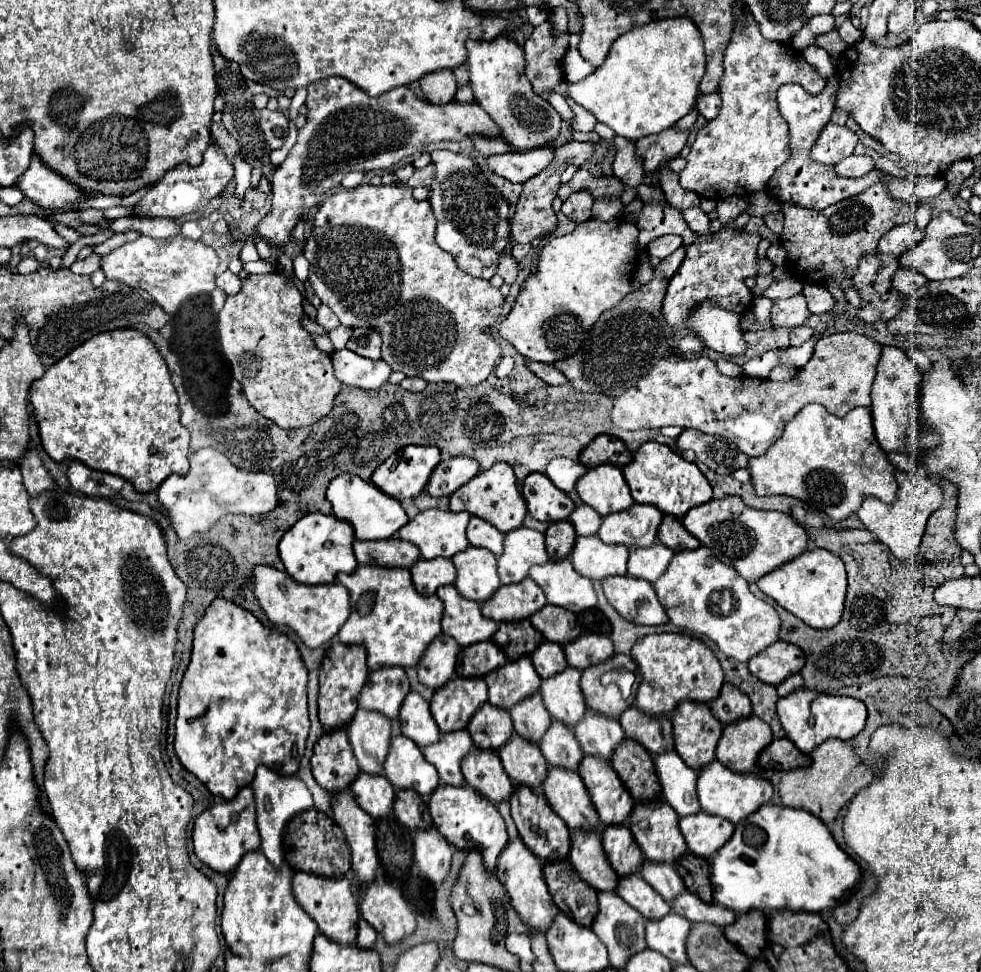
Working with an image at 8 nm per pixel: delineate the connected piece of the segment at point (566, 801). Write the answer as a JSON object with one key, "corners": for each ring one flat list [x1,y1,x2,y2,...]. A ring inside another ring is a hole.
{"corners":[[562,766,548,768,548,774,542,782,542,790,554,812,568,824,570,830,574,828,602,830,590,794,576,770,568,770]]}

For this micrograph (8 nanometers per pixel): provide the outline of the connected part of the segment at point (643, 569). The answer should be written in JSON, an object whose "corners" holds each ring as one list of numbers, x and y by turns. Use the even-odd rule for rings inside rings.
{"corners":[[654,542,648,548,632,546,628,550,628,574,634,578,644,578,648,582,656,582,656,578,660,578,674,554,674,550,668,550,668,546,660,542]]}

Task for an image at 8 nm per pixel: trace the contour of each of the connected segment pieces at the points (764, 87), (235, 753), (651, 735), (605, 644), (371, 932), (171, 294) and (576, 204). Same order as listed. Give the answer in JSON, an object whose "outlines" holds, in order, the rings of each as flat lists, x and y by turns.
{"outlines":[[[746,14,746,24,736,28,724,54,724,78,718,88,722,96,720,114,696,134,686,158,688,164,680,172,680,186,708,200,728,196,746,198,764,190,776,168,790,158,788,124,776,106,776,92,788,82,804,86,810,94,820,94,826,86,826,78,804,60,800,50,766,40,758,30,756,20]],[[216,598,208,610,204,612,204,616,200,618,200,622,194,626,194,642,192,642,192,658,188,664,188,670,182,678,180,690,178,690,178,718,176,718,176,738,174,738,174,750,176,756,180,760,180,764,192,772,212,794,222,796,226,800,234,798,236,792,242,786,248,786,254,778,254,772,260,764,268,766,270,770,276,770,282,776,292,776,298,770,300,758,304,756,304,744,306,744,306,736,308,736,308,706,306,706,306,682,308,682,308,672,306,666,300,658,300,652,296,648,296,644,282,632,274,630,274,628,266,628,254,614,250,614,248,610,242,610,238,604,228,602,224,598]],[[630,706,620,714,620,724,628,738,644,744,644,748,650,750,650,754,654,756,674,748,670,716,664,716,664,714,648,716,636,710,636,706]],[[582,634,580,638,564,646,566,660,570,666,584,670,586,666,608,660,614,654,612,640,604,634]],[[360,918,356,946,358,948,374,948,374,942,376,942,376,930,364,918]],[[182,234,168,238,140,236,114,252,100,258,100,268,108,280,122,280,128,286,144,288,164,312,176,312,184,300,196,294,210,294,214,290,214,274,218,272,218,254,202,240,190,240]],[[584,190,582,192,576,192,576,194,572,194,570,198,564,200,562,214,566,214,576,224,586,222,586,220,590,220,592,202,594,202,594,198,588,192,584,192]]]}

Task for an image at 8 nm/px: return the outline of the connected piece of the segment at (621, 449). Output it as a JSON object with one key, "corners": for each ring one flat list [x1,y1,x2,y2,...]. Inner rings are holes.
{"corners":[[600,434,596,436,582,452,580,452,580,462,586,468,594,468,600,464,614,464,614,466,626,466,632,460,630,450,626,448,626,444,616,438,616,436,608,436,608,434]]}

